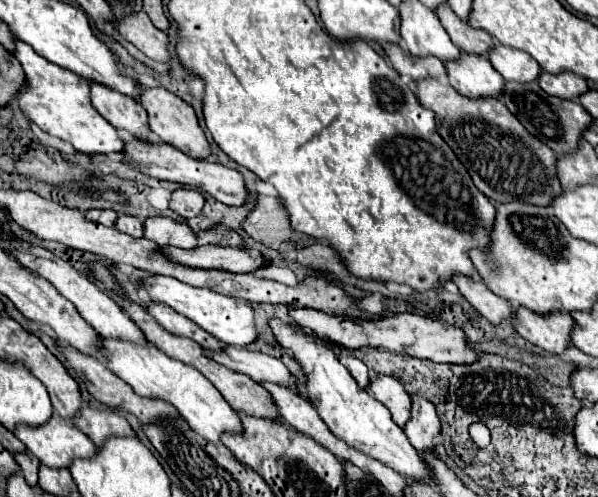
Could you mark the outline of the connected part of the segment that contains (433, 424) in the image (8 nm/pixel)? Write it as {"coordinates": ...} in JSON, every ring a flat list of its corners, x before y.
{"coordinates":[[413,397,413,417,403,431,417,451,433,453,435,439,441,435,441,423,435,413,435,405,423,397]]}

